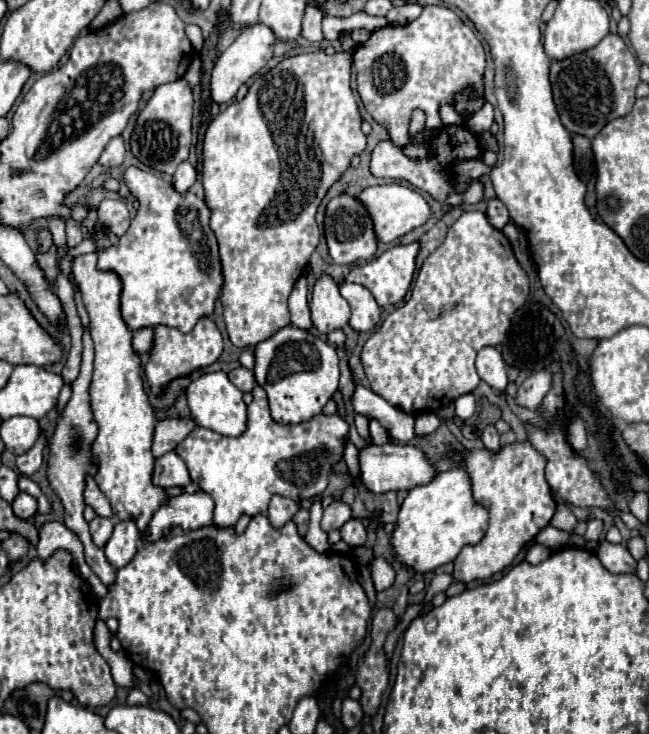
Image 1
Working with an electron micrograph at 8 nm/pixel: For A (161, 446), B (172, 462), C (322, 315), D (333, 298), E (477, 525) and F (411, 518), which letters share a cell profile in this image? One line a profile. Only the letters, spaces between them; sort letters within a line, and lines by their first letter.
A
B
C D
E F

